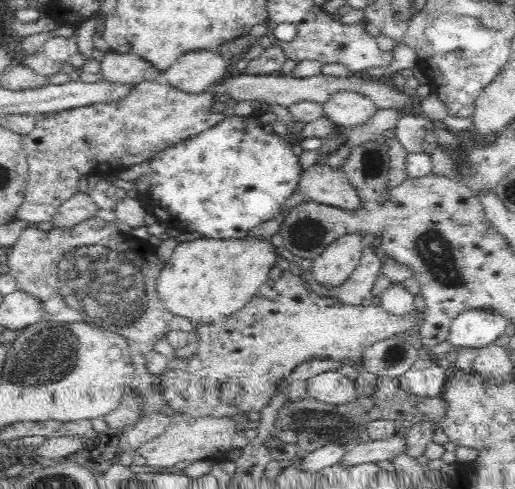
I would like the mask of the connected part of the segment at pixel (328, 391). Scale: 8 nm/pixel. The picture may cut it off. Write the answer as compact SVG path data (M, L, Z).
M338 372L312 377L307 384L309 398L331 405L352 404L359 399L355 382Z

